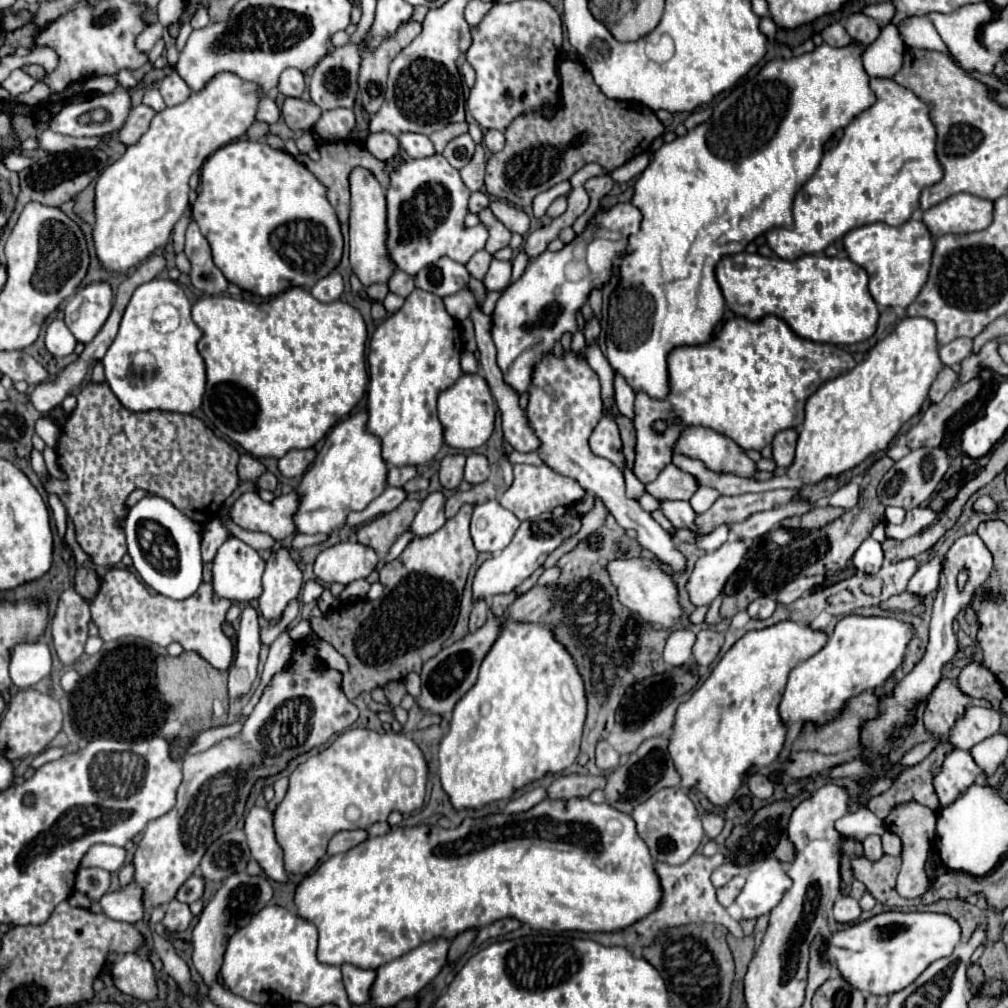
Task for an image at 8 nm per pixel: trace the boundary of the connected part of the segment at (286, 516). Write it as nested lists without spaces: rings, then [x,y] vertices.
[[[294,491],[280,495],[270,503],[262,501],[258,493],[244,493],[236,499],[230,515],[242,529],[262,531],[272,535],[276,541],[282,541],[288,535],[294,535],[292,515],[296,509],[298,495]]]

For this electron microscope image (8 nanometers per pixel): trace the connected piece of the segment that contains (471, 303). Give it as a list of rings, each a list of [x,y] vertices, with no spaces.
[[[464,289],[464,291],[458,291],[458,295],[452,295],[448,299],[448,303],[444,303],[446,311],[454,317],[454,319],[468,319],[468,313],[470,313],[470,307],[476,307],[476,301],[470,293],[470,289]]]

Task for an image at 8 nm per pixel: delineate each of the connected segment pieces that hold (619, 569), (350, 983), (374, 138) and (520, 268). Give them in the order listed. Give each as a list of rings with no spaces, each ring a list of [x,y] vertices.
[[[616,555],[612,561],[606,563],[606,571],[610,575],[612,585],[616,587],[618,601],[638,613],[644,623],[650,623],[654,629],[668,629],[684,615],[682,605],[678,603],[678,587],[670,573],[666,573],[656,559],[650,557],[628,557]]]
[[[344,963],[342,973],[344,973],[344,985],[346,985],[350,1003],[352,1005],[368,1005],[372,999],[372,985],[376,981],[376,971],[360,969],[360,967]]]
[[[374,133],[366,139],[366,149],[374,157],[386,161],[386,159],[392,159],[400,151],[400,141],[398,141],[398,137],[390,135],[390,133]]]
[[[521,251],[512,261],[512,276],[510,283],[506,288],[502,290],[502,292],[507,289],[512,283],[516,282],[521,275],[523,274],[524,270],[528,265],[528,257],[524,251]]]

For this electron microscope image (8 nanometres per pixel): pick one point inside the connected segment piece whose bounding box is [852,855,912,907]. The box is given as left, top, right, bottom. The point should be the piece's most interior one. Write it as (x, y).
(880, 878)

